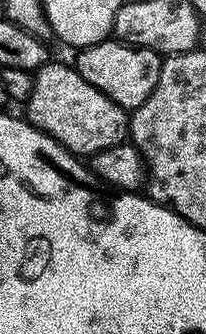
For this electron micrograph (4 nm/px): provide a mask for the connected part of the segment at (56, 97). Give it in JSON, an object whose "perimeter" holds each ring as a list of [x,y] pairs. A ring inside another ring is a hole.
{"perimeter":[[[56,60],[46,62],[34,73],[31,94],[23,104],[23,110],[24,117],[32,126],[66,146],[70,154],[92,156],[127,138],[127,111],[115,104],[111,96],[99,92],[95,84],[87,84],[72,65],[64,66]]]}

